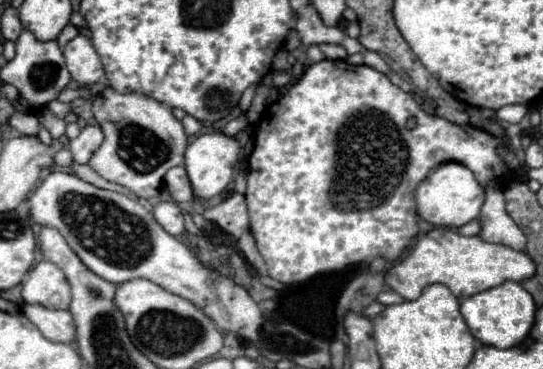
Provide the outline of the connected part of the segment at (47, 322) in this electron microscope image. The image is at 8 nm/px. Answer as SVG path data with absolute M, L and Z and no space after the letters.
M23 305L21 311L47 339L61 343L75 339L75 325L69 311L55 311L41 305Z

